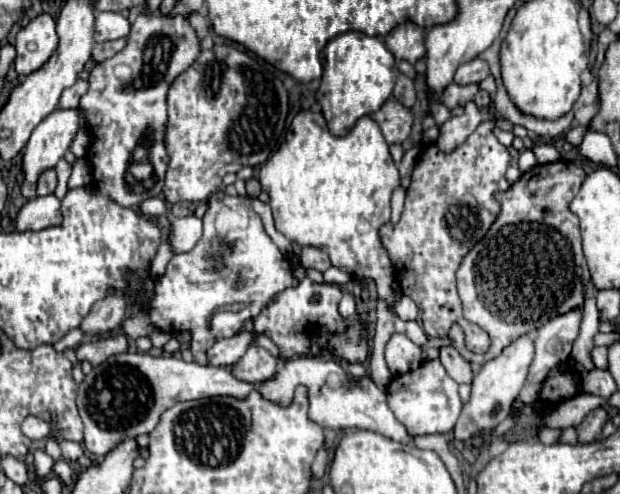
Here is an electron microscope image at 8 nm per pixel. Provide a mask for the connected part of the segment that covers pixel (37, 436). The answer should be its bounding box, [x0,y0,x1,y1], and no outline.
[22,416,50,440]

